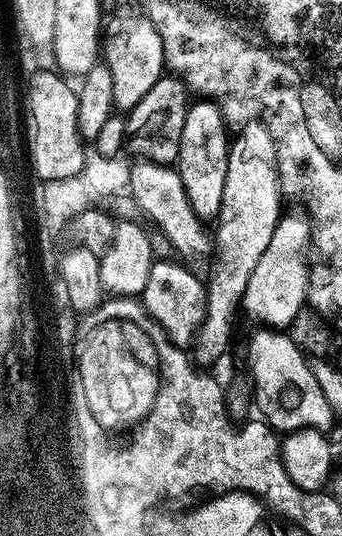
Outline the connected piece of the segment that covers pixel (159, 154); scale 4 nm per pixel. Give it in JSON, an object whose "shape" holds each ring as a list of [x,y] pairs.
{"shape":[[[165,73],[138,105],[127,112],[128,138],[127,150],[137,151],[141,160],[149,163],[172,165],[180,158],[180,142],[182,141],[182,125],[186,125],[186,113],[190,106],[190,92],[184,80],[172,73]]]}

